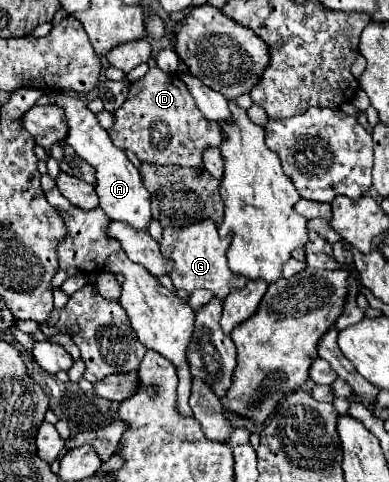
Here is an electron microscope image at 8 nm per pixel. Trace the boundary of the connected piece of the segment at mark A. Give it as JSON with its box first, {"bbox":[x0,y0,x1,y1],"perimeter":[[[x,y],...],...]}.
{"bbox":[51,91,151,229],"perimeter":[[[53,91],[51,99],[57,107],[61,107],[65,111],[65,121],[69,127],[65,141],[77,151],[77,155],[81,159],[85,159],[97,171],[95,191],[99,195],[99,207],[105,211],[105,215],[109,219],[125,221],[135,229],[147,229],[149,221],[151,221],[151,195],[143,187],[137,167],[127,159],[127,155],[119,147],[115,147],[111,143],[107,131],[99,125],[97,117],[87,109],[87,105],[79,97],[61,93],[61,91],[57,91],[57,93]]]}

